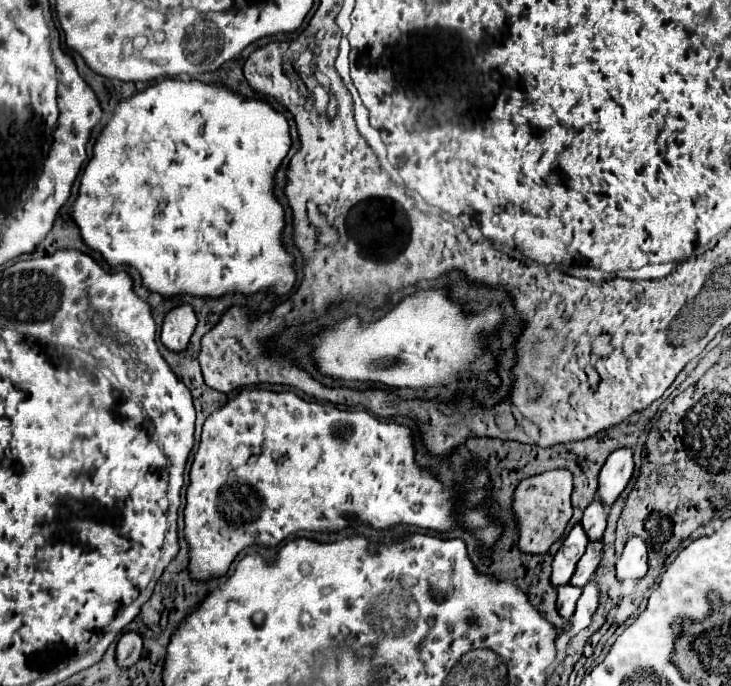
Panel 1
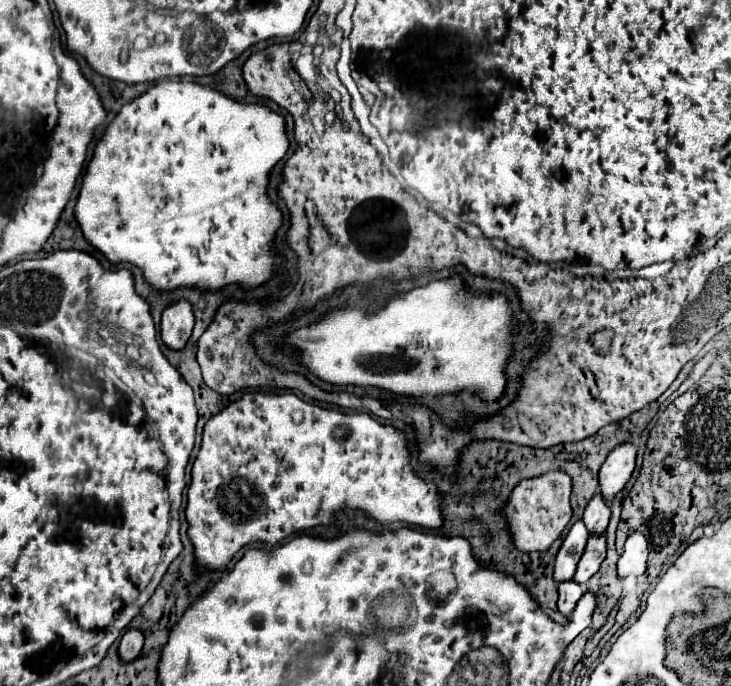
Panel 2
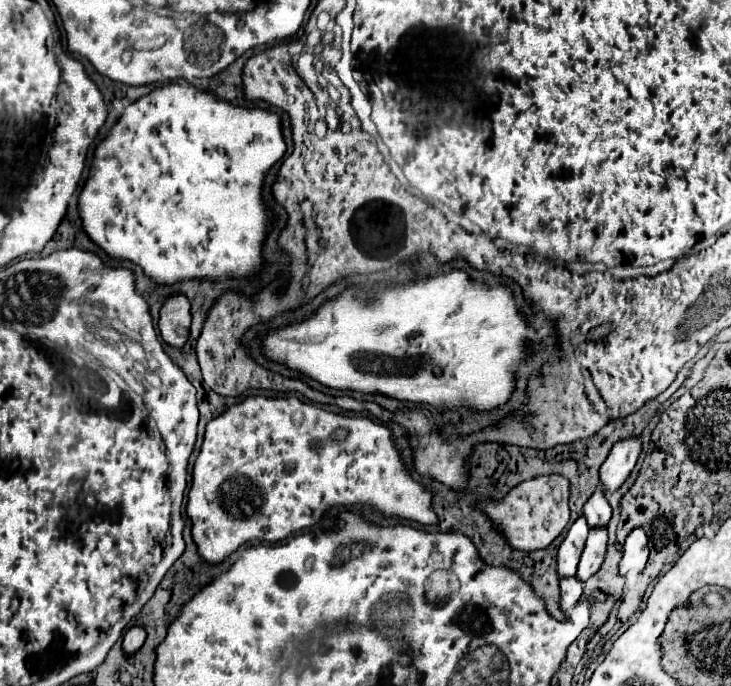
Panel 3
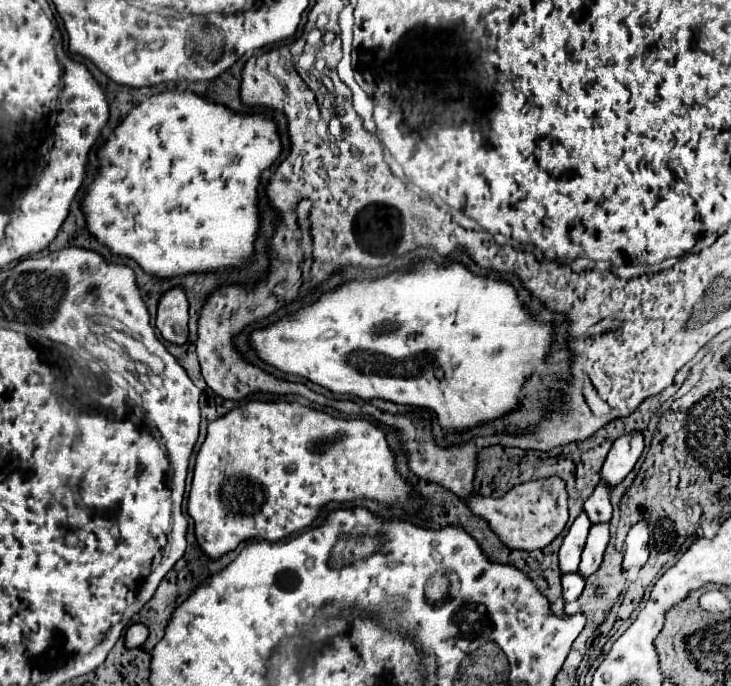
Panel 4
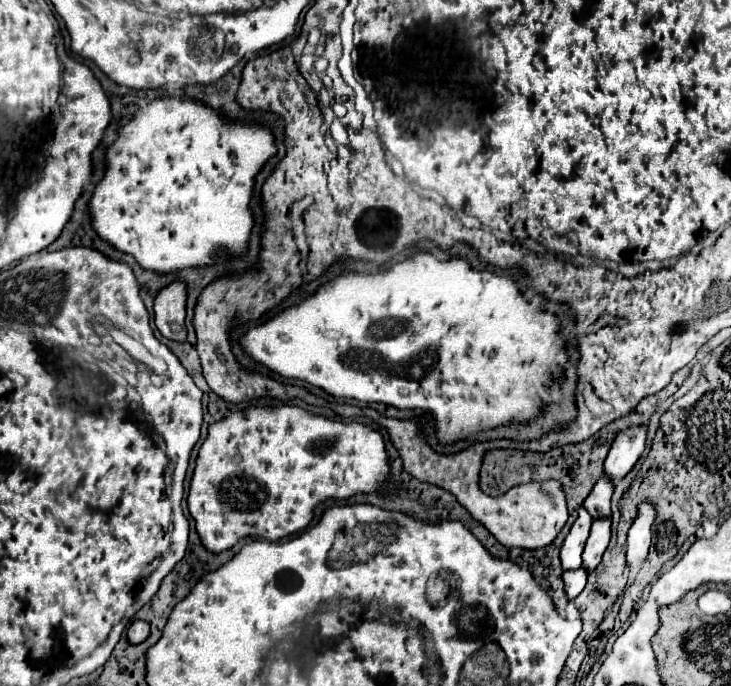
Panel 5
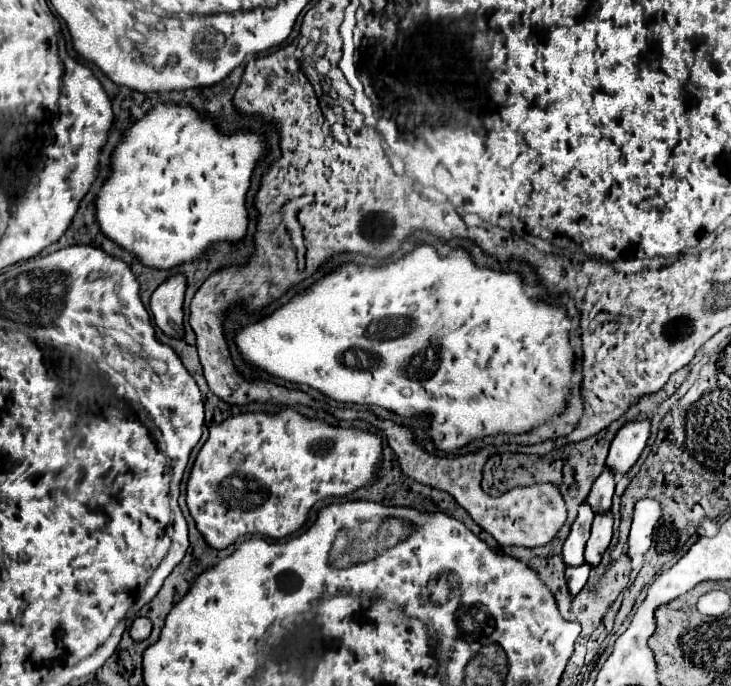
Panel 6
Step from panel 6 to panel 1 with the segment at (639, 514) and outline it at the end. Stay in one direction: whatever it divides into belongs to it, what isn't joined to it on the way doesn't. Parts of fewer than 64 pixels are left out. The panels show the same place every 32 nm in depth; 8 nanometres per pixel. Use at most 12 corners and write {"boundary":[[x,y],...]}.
{"boundary":[[626,542],[616,562],[618,580],[640,580],[648,572],[646,546]]}

